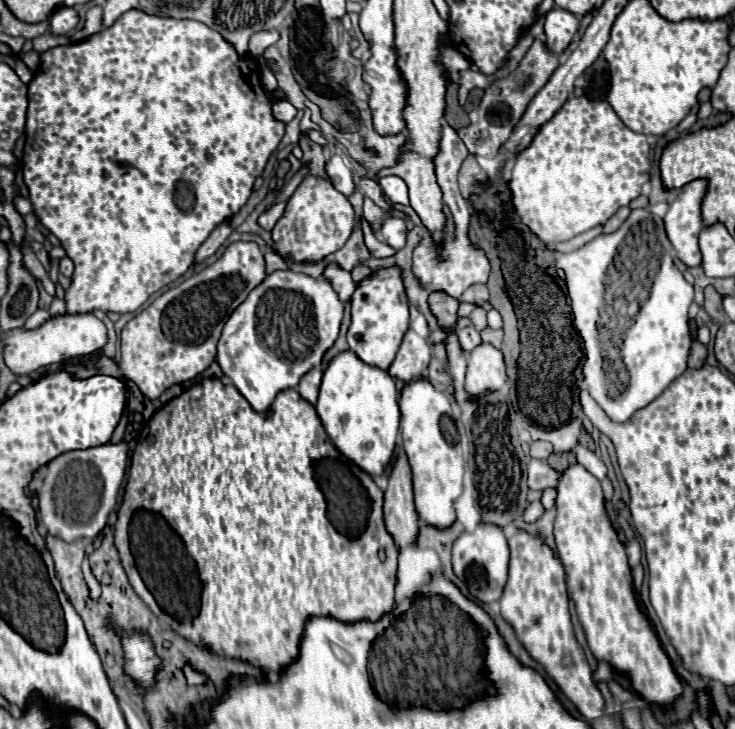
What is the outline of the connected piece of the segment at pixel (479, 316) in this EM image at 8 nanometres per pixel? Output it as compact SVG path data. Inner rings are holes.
M476 305L476 309L468 315L468 319L470 319L470 323L472 323L472 327L476 329L476 331L484 331L486 329L486 311L480 307L480 305Z

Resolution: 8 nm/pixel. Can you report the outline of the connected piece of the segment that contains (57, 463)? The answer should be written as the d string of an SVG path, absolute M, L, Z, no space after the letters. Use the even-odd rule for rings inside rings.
M124 441L68 451L54 457L46 465L46 477L38 491L40 517L48 533L64 541L96 537L104 529L110 511L116 507L128 464L128 445Z

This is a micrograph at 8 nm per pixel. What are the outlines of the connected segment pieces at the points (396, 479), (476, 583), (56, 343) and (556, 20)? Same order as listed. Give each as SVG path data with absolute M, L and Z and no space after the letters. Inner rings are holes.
M406 455L396 459L388 479L388 489L384 493L384 523L386 531L392 535L398 547L416 545L420 527L418 513L414 507L412 477Z
M480 523L474 531L470 533L464 531L454 541L454 549L452 549L454 573L458 579L462 579L468 585L468 591L484 603L492 603L500 599L508 579L508 563L510 563L510 547L506 535L494 523Z
M92 313L84 315L60 315L50 317L42 327L24 331L14 329L12 333L2 335L4 345L4 361L14 375L30 375L40 367L48 367L52 363L72 363L84 367L96 367L102 357L102 349L108 341L106 325L96 319Z
M554 7L544 19L544 33L546 33L546 49L550 53L560 55L578 33L578 19L564 9Z

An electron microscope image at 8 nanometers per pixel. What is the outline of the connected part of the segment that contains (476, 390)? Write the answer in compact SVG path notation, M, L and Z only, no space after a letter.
M484 343L478 345L468 355L468 371L464 381L468 399L478 401L480 397L502 389L504 383L506 383L506 369L502 353L492 345Z

